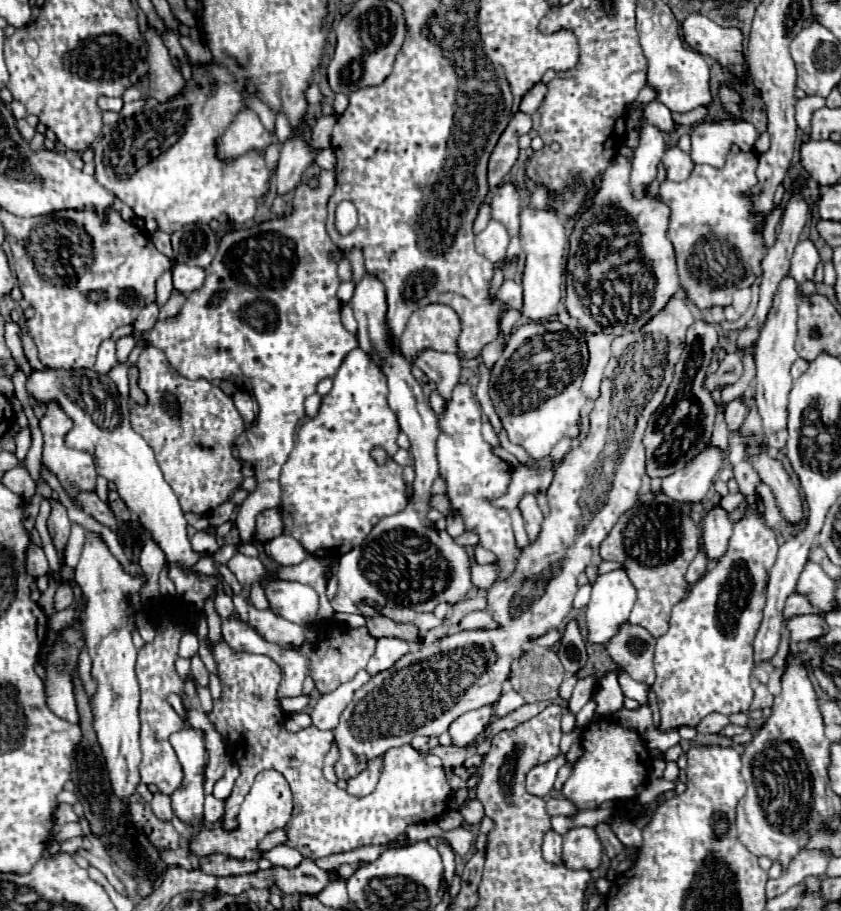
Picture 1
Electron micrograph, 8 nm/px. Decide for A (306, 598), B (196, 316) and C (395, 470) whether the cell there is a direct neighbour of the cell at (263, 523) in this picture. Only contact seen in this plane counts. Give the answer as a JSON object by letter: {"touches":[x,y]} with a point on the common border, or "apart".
{"A":"apart","B":{"touches":[257,517]},"C":{"touches":[281,520]}}

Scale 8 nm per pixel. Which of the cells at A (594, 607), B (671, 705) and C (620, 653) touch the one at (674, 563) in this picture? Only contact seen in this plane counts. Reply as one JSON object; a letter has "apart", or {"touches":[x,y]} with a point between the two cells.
{"A":{"touches":[634,589]},"B":{"touches":[670,612]},"C":{"touches":[643,628]}}

